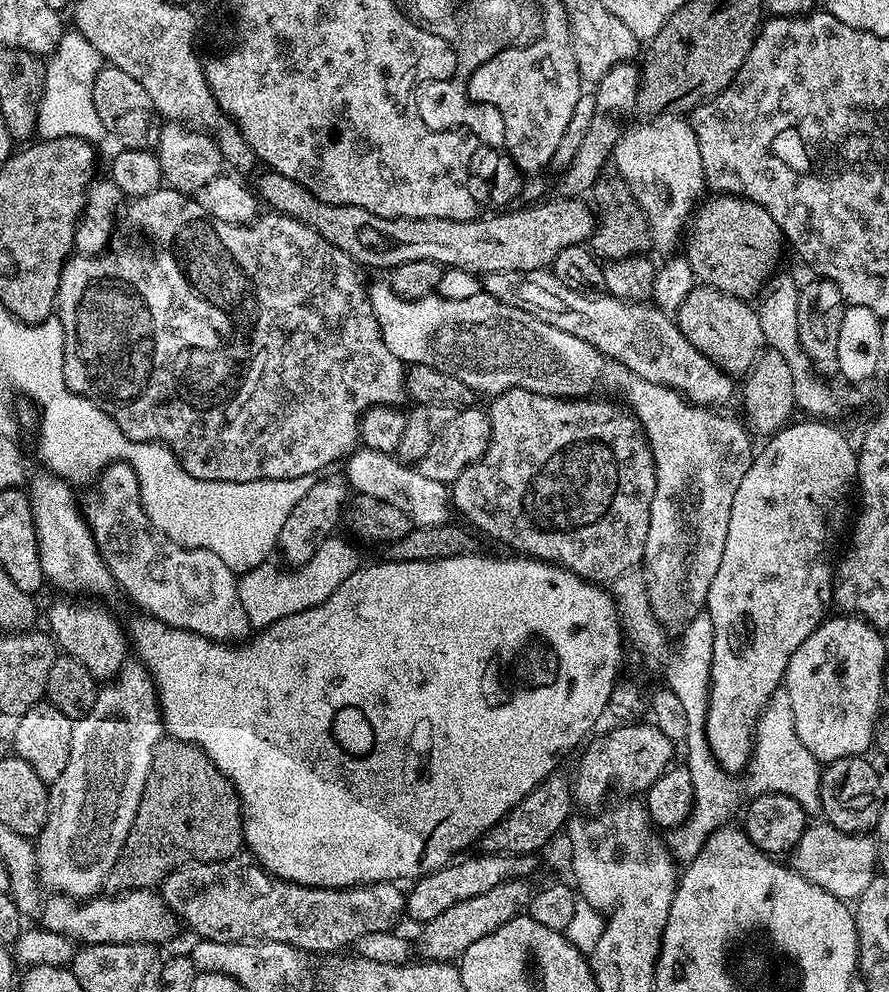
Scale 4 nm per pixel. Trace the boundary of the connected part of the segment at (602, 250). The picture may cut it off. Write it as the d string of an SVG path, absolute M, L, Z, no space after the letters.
M619 174L608 175L601 175L590 189L590 197L592 196L593 200L591 203L598 217L590 237L590 247L604 262L647 253L652 248L652 235L642 206L638 204L634 194L630 194L630 186L626 186Z

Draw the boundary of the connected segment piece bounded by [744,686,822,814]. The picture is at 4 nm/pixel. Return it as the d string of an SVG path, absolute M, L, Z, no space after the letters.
M782 686L776 688L768 705L764 707L760 714L760 720L756 723L752 756L748 759L746 769L748 777L744 780L745 786L749 788L749 793L752 794L781 792L790 798L794 798L794 802L798 802L798 806L802 806L804 812L816 814L820 812L821 771L820 761L814 758L814 754L810 754L810 750L806 750L806 746L802 746L802 738L798 738L798 734L794 730L794 710L790 710L790 694Z

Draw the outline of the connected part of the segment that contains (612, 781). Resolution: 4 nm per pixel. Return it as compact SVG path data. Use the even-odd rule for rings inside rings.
M644 723L612 726L616 728L610 729L605 736L593 735L587 741L588 749L586 744L579 753L581 756L576 764L576 776L571 777L572 799L579 807L581 804L584 808L592 808L588 810L599 809L605 803L603 800L607 798L611 788L621 788L624 794L647 793L649 786L673 767L675 760L672 759L676 756L677 745L666 738L666 734L662 734L655 723Z

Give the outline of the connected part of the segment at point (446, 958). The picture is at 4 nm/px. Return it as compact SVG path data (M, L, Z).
M524 878L503 880L494 890L486 890L486 894L478 894L474 898L466 898L466 902L458 902L458 906L450 906L450 910L442 910L438 918L427 921L423 925L424 933L418 940L418 952L425 961L446 964L459 961L461 954L470 950L478 938L486 938L486 934L494 934L498 926L510 922L521 915L532 901L534 888Z

